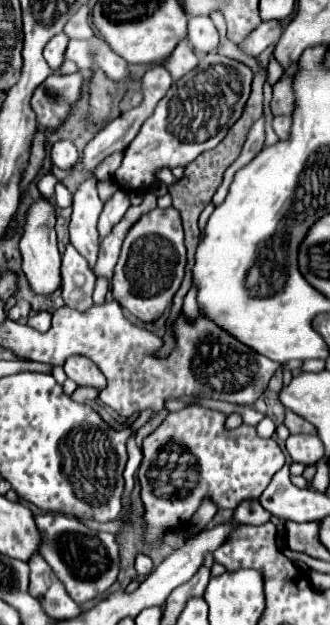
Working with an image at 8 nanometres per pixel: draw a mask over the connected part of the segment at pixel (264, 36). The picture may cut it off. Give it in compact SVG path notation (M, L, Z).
M262 21L238 47L242 49L242 53L256 57L268 45L276 45L280 35L282 35L282 29L278 27L278 21Z

